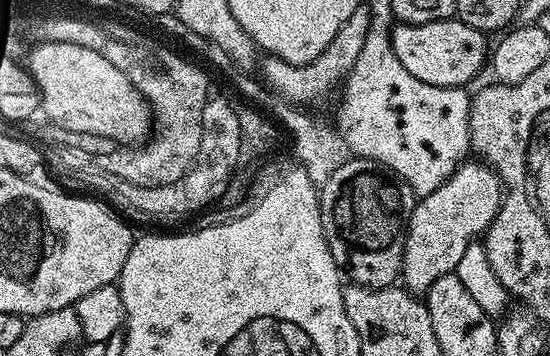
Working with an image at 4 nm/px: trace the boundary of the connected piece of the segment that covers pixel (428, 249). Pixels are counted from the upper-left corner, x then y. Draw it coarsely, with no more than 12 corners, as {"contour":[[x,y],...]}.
{"contour":[[458,164],[413,205],[400,279],[414,294],[456,273],[484,237],[503,185]]}

